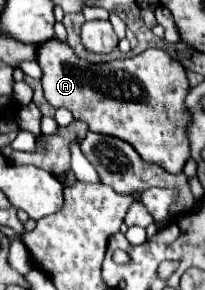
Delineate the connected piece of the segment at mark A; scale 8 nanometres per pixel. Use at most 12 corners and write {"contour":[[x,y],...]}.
{"contour":[[39,46],[45,98],[183,172],[189,90],[165,50]]}

